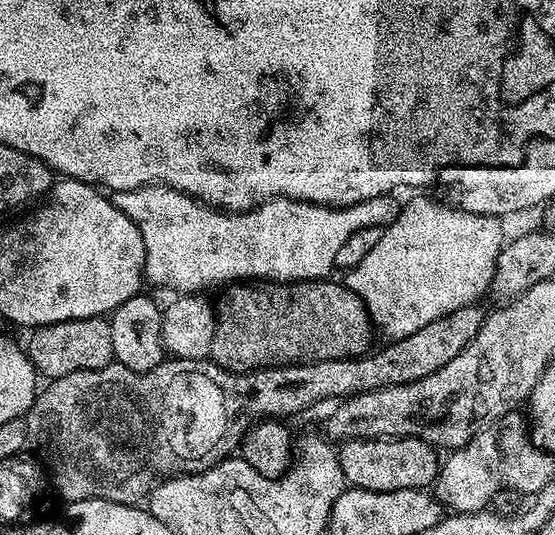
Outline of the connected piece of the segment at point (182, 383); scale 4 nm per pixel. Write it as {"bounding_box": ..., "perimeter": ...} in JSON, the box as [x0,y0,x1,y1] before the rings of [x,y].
{"bounding_box":[26,303,486,506],"perimeter":[[[471,303],[464,308],[459,308],[450,314],[446,314],[442,318],[434,318],[434,322],[430,322],[430,326],[422,326],[422,330],[414,330],[414,334],[410,334],[401,340],[385,343],[386,346],[381,352],[374,350],[361,358],[350,360],[327,360],[326,362],[318,362],[317,364],[287,364],[281,368],[259,368],[257,372],[228,372],[225,368],[220,368],[212,363],[211,359],[208,358],[203,360],[165,358],[161,364],[154,366],[154,370],[150,370],[149,372],[135,372],[126,366],[113,362],[101,368],[87,368],[86,370],[78,370],[74,374],[58,376],[51,382],[45,383],[48,384],[45,388],[43,385],[42,391],[37,395],[35,402],[32,403],[32,409],[26,414],[30,444],[31,447],[34,446],[40,451],[40,454],[38,453],[39,459],[42,461],[43,467],[50,477],[51,487],[52,484],[56,487],[57,494],[62,498],[61,501],[98,498],[99,500],[109,500],[110,502],[136,506],[147,497],[148,493],[161,480],[169,476],[189,476],[195,472],[205,472],[208,468],[214,467],[215,464],[220,464],[224,460],[229,459],[237,451],[238,445],[243,440],[245,434],[247,434],[248,429],[257,420],[296,416],[303,408],[308,408],[311,404],[318,403],[319,400],[332,400],[331,402],[336,402],[341,398],[357,396],[359,392],[373,392],[379,388],[409,384],[418,378],[426,378],[426,374],[434,374],[438,370],[442,370],[442,366],[446,366],[446,362],[450,362],[450,358],[458,358],[458,354],[462,354],[462,350],[476,337],[478,330],[483,326],[486,315],[485,309],[482,310],[476,307],[480,306]]]}

